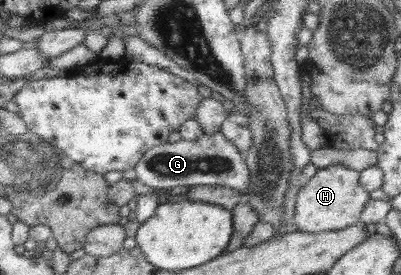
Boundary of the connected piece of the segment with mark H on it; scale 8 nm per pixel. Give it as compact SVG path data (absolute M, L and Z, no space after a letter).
M330 165L317 169L315 175L305 181L300 188L292 222L299 231L312 234L344 230L360 224L369 201L371 201L370 192L362 185L359 170L348 168L346 165Z

